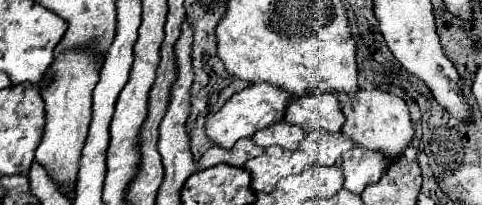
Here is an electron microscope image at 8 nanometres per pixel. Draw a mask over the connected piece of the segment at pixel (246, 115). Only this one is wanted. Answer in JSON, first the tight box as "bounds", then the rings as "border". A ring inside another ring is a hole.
{"bounds":[206,84,290,150],"border":[[[250,84],[248,88],[236,92],[208,122],[206,122],[206,136],[212,144],[230,150],[236,140],[252,138],[254,132],[276,124],[284,118],[286,104],[290,102],[290,94],[278,86],[270,84]]]}

